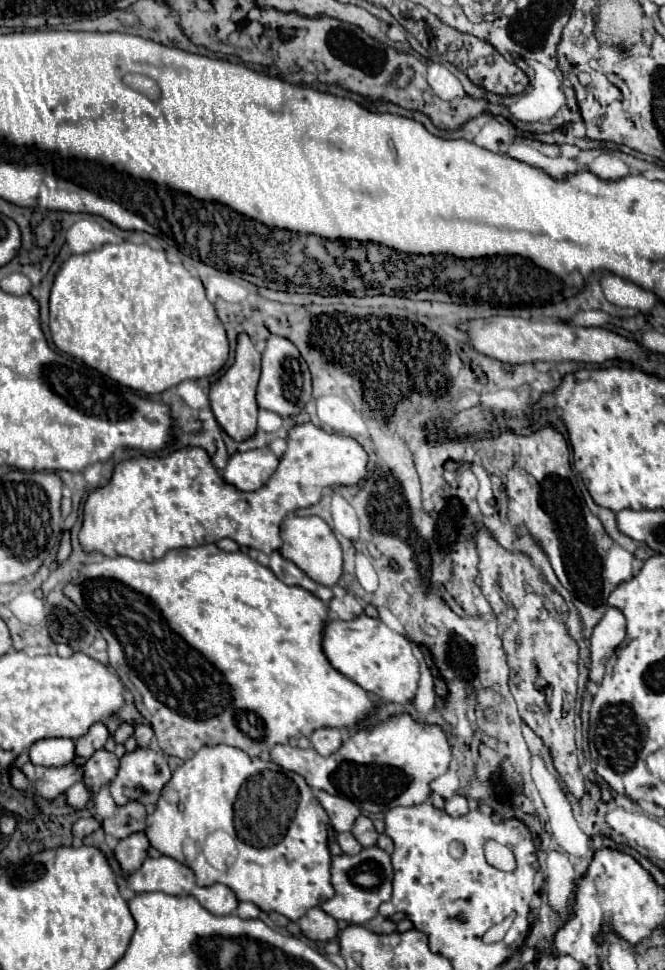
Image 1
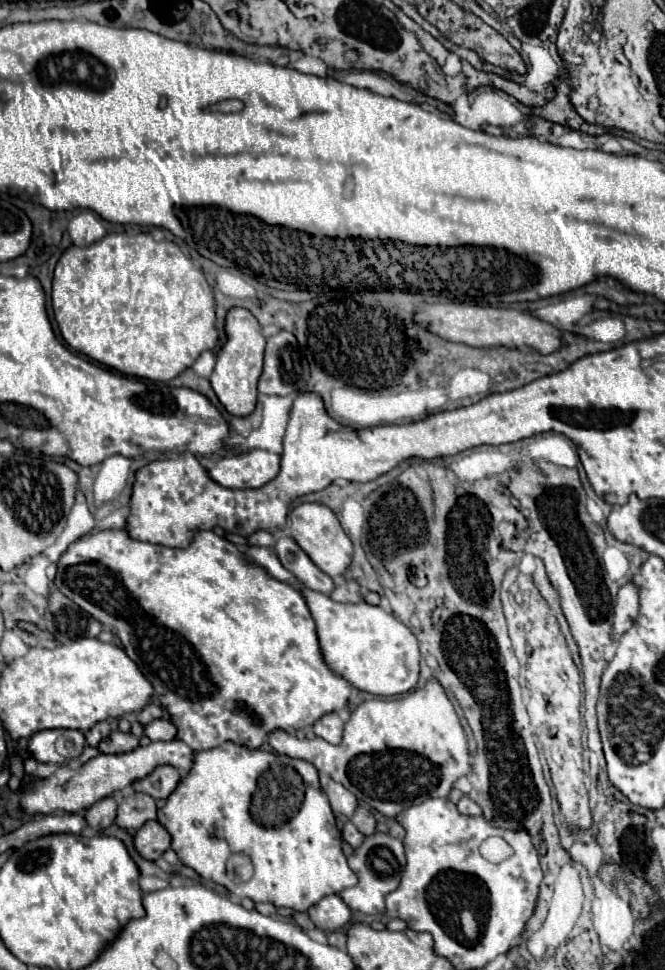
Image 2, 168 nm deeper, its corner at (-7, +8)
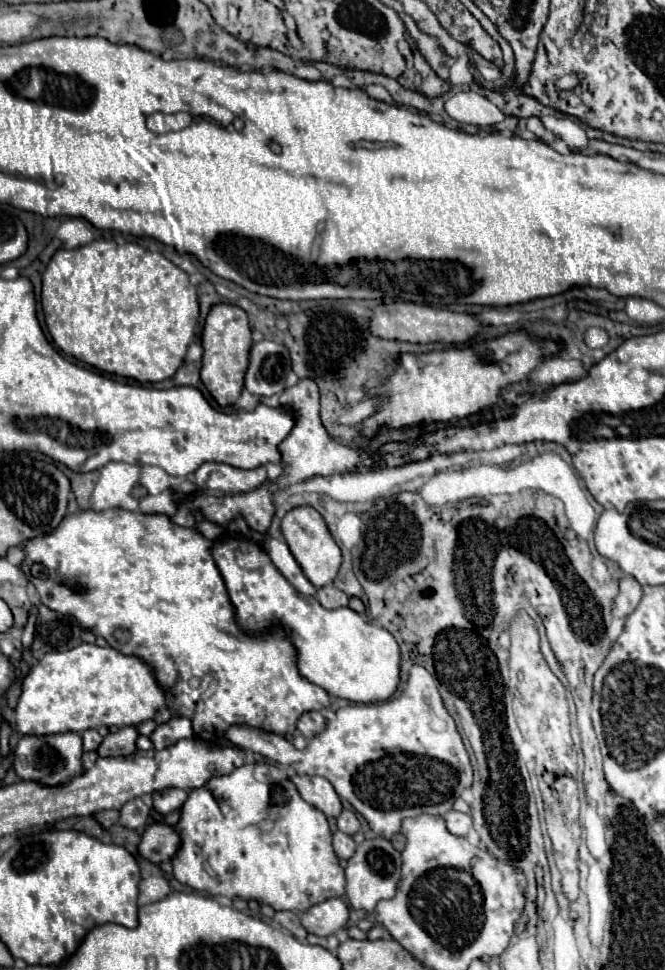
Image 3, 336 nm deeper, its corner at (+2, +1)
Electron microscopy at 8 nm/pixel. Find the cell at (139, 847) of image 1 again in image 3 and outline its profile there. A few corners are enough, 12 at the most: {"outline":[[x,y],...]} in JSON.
{"outline":[[153,824],[143,832],[139,854],[167,862],[179,850],[177,830]]}

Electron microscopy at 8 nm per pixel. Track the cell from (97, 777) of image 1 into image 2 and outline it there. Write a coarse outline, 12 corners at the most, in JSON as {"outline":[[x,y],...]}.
{"outline":[[110,733],[98,745],[100,753],[118,755],[138,747],[132,733]]}

